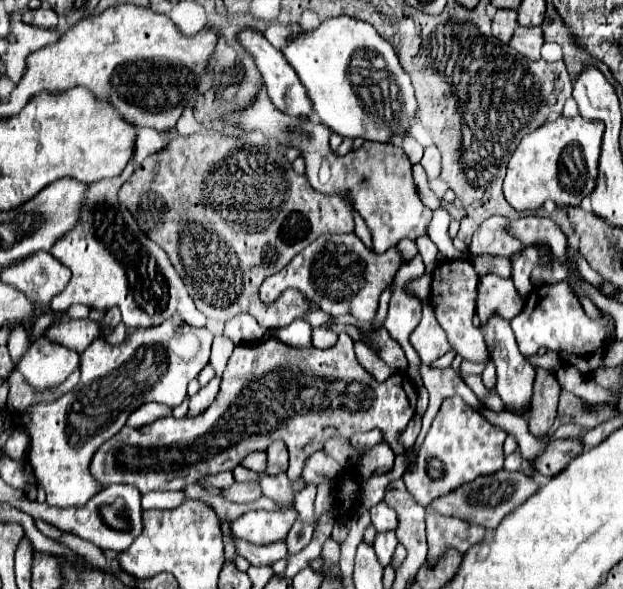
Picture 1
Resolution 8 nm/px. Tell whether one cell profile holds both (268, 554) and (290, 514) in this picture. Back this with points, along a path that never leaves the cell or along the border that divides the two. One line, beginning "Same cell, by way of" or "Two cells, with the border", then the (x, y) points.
Two cells, with the border (234, 538), (260, 546), (270, 545), (281, 539), (285, 540)

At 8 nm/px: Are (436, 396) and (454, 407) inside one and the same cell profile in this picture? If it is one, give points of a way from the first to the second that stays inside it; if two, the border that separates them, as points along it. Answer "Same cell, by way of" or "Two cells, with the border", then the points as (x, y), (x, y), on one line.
Two cells, with the border (413, 457), (418, 455), (419, 449), (431, 428), (432, 420), (439, 412), (443, 399), (459, 395), (469, 407), (472, 407), (475, 411), (482, 412)

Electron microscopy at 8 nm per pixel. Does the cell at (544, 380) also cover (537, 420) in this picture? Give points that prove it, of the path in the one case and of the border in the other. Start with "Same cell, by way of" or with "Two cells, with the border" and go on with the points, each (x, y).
Same cell, by way of (544, 405)

